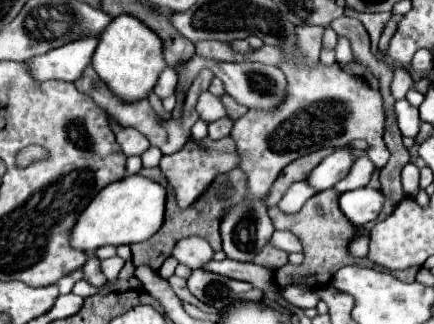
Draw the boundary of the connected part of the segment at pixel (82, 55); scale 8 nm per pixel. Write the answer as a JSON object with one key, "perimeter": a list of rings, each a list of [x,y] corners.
{"perimeter":[[[84,36],[72,44],[40,54],[38,58],[30,58],[24,62],[24,66],[36,82],[48,80],[76,82],[76,78],[82,76],[82,70],[90,66],[96,44],[98,44],[96,36]]]}

